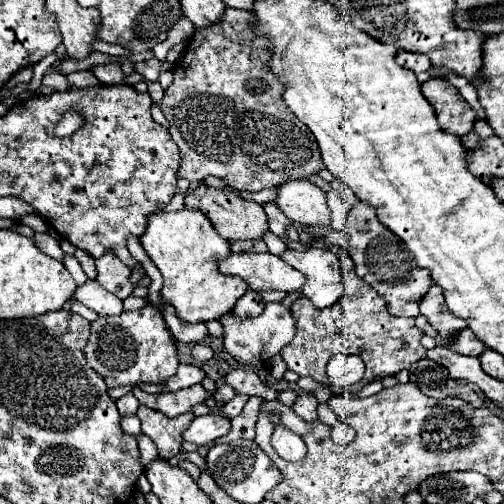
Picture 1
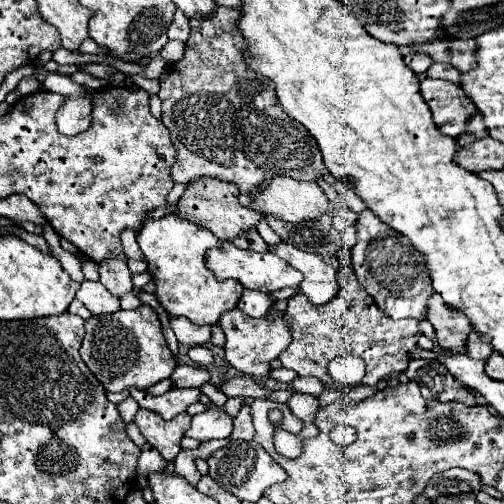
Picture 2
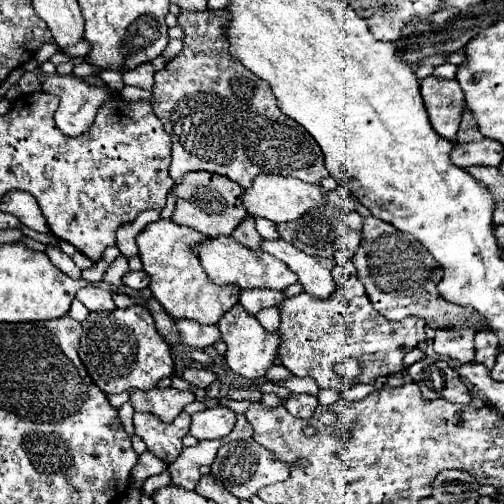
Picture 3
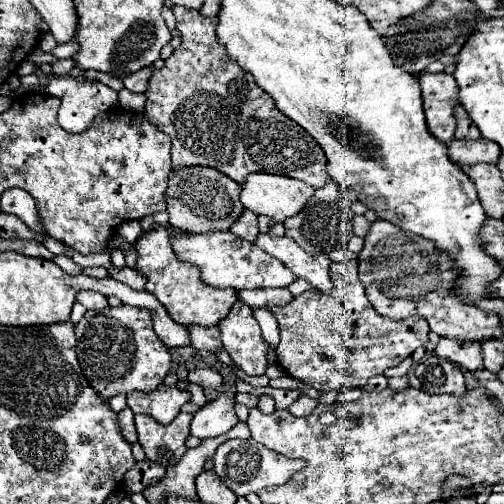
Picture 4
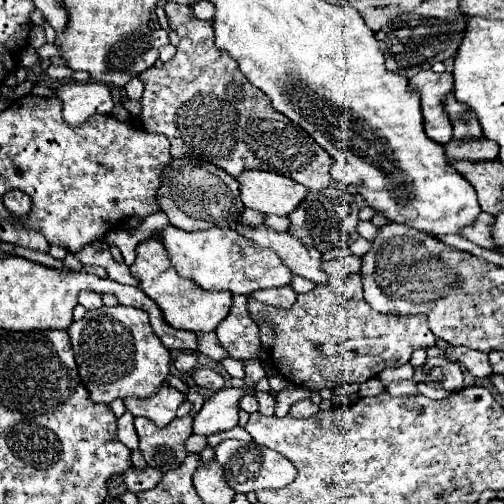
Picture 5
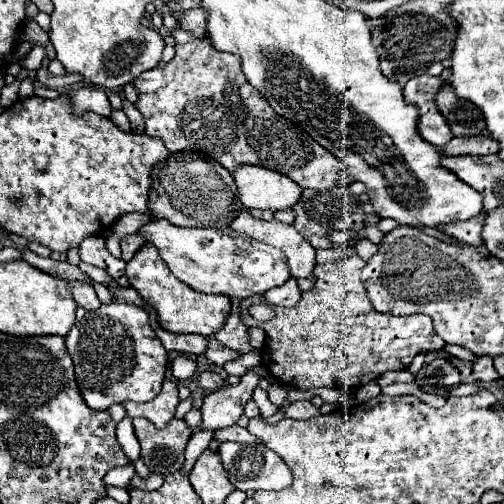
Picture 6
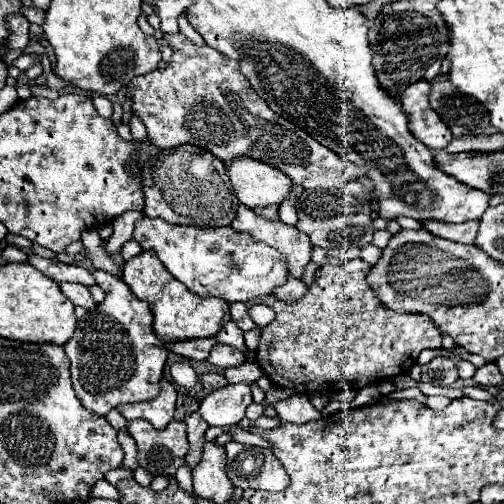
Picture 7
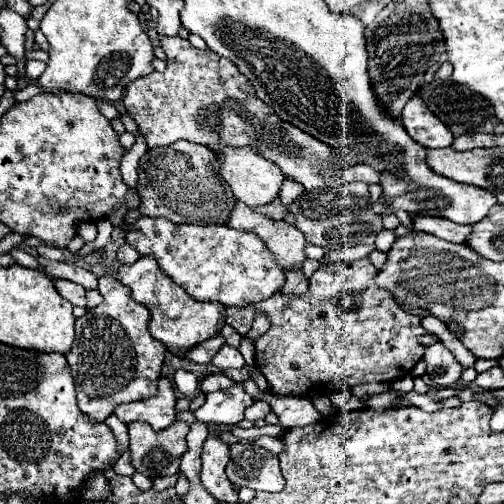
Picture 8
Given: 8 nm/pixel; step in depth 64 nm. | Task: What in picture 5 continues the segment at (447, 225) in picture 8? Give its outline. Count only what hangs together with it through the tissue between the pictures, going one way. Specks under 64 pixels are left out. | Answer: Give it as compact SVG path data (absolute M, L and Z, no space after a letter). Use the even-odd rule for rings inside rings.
M480 212L478 220L474 220L474 224L468 224L466 228L462 228L460 236L464 236L466 240L478 244L478 246L484 246L484 248L492 248L492 234L490 234L490 228L492 228L492 220L494 216L492 214L486 214L486 212Z

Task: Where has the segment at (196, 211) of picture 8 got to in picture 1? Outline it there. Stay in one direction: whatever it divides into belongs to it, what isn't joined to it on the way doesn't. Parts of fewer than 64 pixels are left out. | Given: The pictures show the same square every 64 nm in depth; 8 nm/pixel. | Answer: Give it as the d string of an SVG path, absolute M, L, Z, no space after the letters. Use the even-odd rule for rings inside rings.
M198 186L194 190L190 190L184 198L184 208L192 208L192 210L200 210L206 214L206 218L212 222L214 230L228 242L234 242L234 240L256 240L256 238L262 238L264 232L268 230L268 224L266 224L266 212L260 204L256 202L248 202L248 200L242 200L240 194L230 188L230 186L224 186L224 188L212 188L212 186Z

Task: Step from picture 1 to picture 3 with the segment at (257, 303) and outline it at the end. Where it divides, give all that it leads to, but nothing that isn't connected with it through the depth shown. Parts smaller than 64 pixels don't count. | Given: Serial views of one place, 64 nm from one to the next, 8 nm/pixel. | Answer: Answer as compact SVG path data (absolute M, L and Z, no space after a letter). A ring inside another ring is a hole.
M242 290L240 304L250 312L256 314L262 308L280 306L284 302L284 290Z

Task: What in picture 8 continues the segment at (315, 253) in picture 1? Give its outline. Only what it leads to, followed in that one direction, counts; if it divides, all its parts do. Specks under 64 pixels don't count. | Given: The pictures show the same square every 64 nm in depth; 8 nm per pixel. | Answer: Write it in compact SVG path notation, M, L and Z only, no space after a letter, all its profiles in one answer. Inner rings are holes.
M236 202L230 212L228 226L236 230L248 230L260 236L282 268L302 266L302 262L306 260L306 238L286 220L272 220L264 214L254 212L246 204Z

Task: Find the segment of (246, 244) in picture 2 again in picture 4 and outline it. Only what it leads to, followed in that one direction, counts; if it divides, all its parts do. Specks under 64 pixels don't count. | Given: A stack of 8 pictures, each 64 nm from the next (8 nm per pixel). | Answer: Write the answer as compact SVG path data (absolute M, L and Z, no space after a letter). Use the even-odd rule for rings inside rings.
M244 210L242 216L232 224L230 230L232 230L236 236L254 242L254 238L258 236L258 214L252 214L250 210Z

